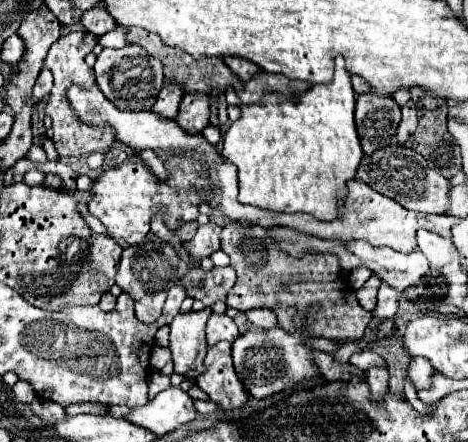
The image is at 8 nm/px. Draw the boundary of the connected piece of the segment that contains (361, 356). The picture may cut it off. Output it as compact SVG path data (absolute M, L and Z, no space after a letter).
M358 351L358 353L354 353L350 357L350 363L360 367L360 369L364 369L364 371L372 369L372 367L384 367L386 369L386 361L374 351Z

